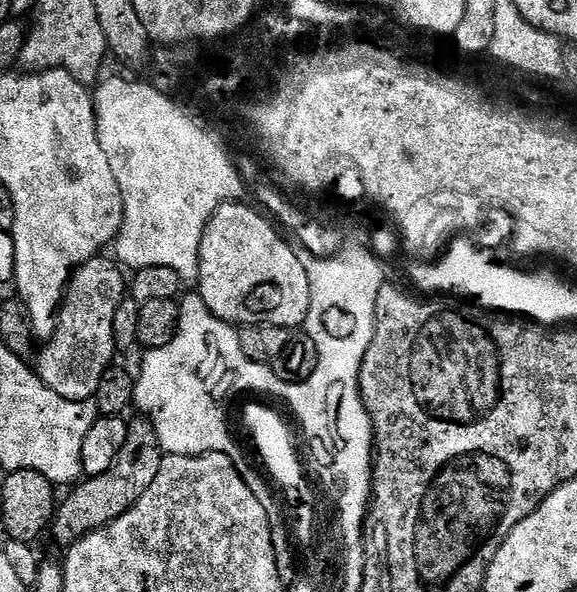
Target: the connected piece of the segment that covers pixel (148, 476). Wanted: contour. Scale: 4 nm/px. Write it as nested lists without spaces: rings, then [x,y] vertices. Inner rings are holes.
[[[138,418],[142,420],[129,421],[130,429],[128,430],[128,438],[124,442],[124,450],[120,450],[118,460],[112,466],[112,470],[108,470],[104,474],[95,476],[93,478],[86,478],[81,481],[71,491],[70,497],[66,501],[61,501],[60,507],[57,509],[52,525],[52,536],[59,540],[63,546],[69,546],[82,537],[89,535],[90,532],[97,531],[98,528],[107,528],[112,522],[116,522],[116,518],[124,515],[134,504],[138,503],[138,499],[150,489],[152,482],[156,482],[156,474],[160,474],[162,469],[162,457],[164,455],[158,435],[154,432],[154,425],[150,423],[149,419]]]

